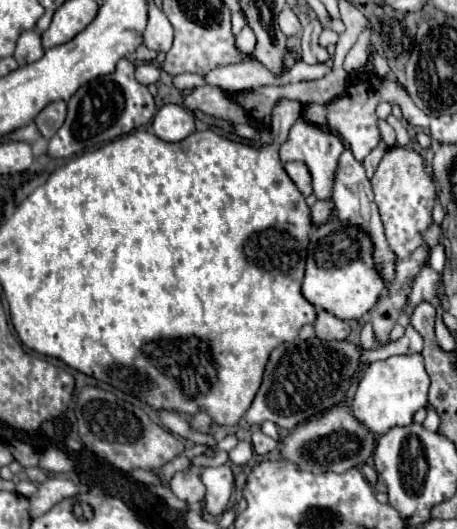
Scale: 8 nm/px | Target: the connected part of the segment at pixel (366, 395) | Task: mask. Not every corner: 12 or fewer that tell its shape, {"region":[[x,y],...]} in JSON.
{"region":[[420,355],[374,361],[352,415],[376,437],[428,403]]}

